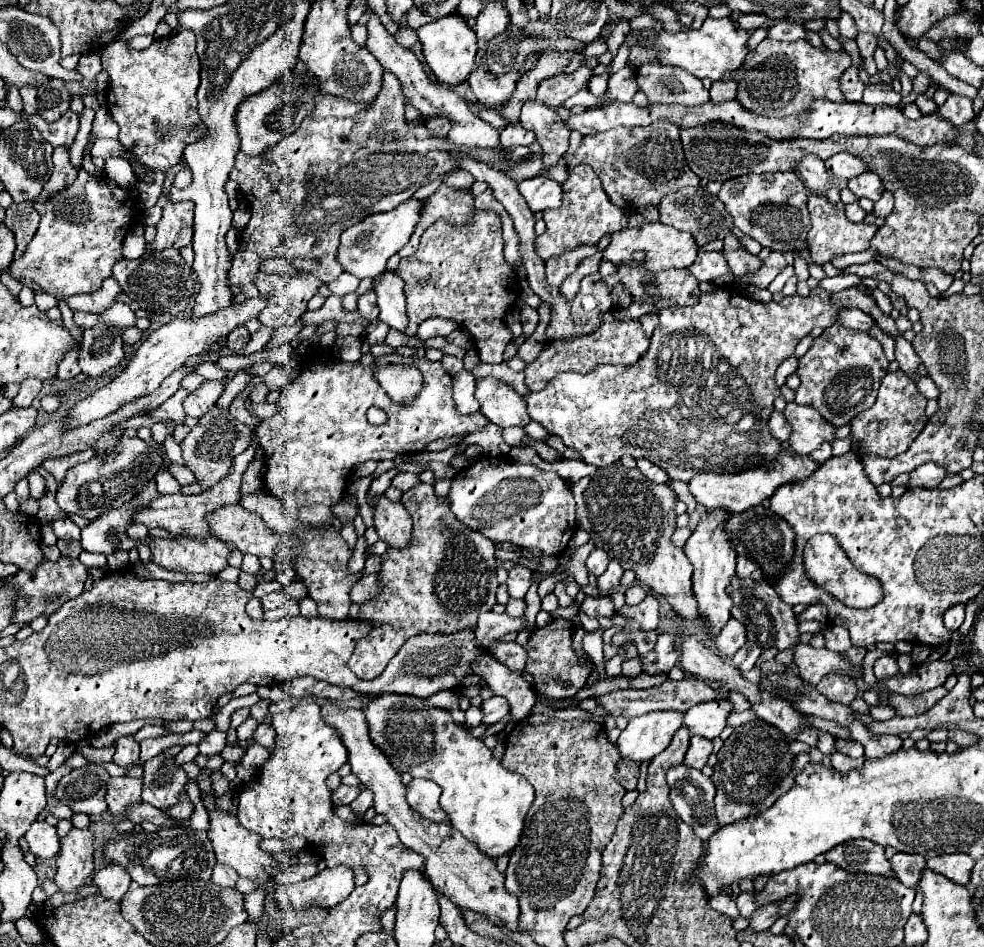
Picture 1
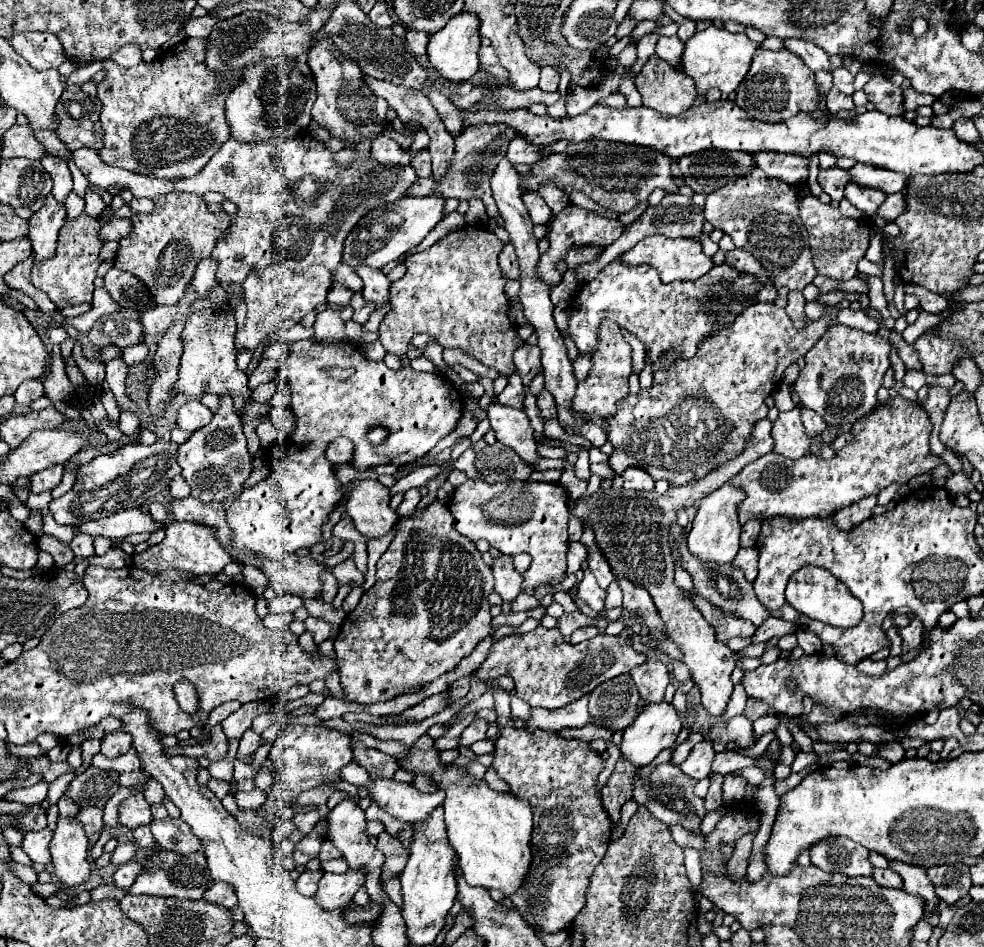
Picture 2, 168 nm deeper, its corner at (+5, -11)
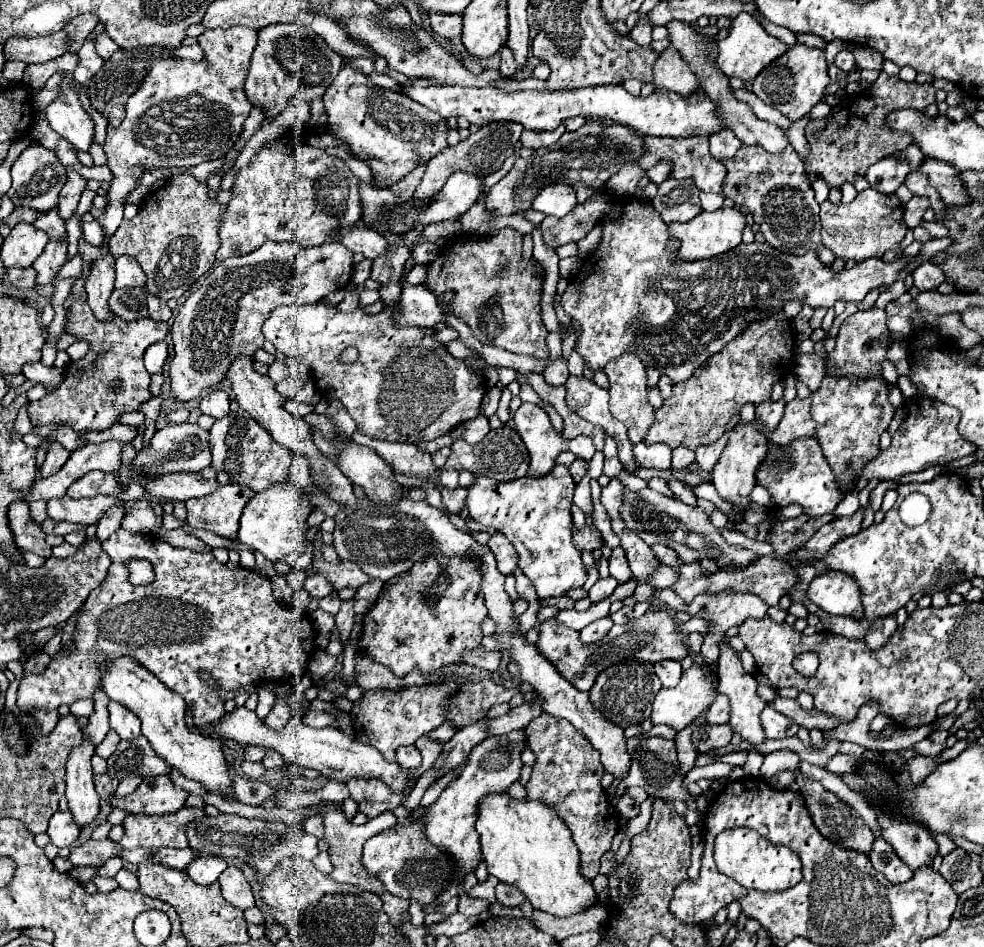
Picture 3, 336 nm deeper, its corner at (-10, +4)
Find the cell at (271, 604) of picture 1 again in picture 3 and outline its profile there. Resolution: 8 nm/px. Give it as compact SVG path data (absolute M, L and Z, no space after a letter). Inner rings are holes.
M313 575L313 577L307 577L305 581L305 591L315 597L315 599L323 599L325 595L333 593L335 589L331 587L329 581L325 581L325 577L319 577L319 575Z

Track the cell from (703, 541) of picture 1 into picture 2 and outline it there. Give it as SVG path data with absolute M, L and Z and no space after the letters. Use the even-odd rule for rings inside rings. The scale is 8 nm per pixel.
M726 482L712 494L704 496L698 506L698 514L692 522L692 530L688 534L688 548L694 556L702 562L718 562L728 564L734 560L736 552L740 550L740 522L738 522L738 504L744 498L744 490L736 488L734 484Z

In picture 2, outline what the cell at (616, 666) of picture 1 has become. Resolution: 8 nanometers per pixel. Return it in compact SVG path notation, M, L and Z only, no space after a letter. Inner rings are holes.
M650 658L646 664L630 670L630 676L634 678L634 682L638 686L642 700L648 700L654 704L664 700L664 690L670 682L670 672L664 662Z

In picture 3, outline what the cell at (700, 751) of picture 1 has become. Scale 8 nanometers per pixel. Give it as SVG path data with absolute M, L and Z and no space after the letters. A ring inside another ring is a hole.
M703 725L697 731L697 737L693 737L693 739L695 739L699 753L707 753L707 751L725 747L731 741L731 735L733 735L733 731L729 725Z

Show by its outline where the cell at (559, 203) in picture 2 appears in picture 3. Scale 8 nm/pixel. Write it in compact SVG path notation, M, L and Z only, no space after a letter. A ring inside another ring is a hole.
M597 193L595 197L589 197L585 203L577 203L565 217L545 217L541 223L543 239L551 249L557 249L559 245L565 245L569 241L579 241L609 211L611 211L609 197Z

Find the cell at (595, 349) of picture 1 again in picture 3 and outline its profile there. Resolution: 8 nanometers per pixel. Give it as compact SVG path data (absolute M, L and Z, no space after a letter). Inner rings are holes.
M623 353L623 357L617 357L617 359L613 359L605 365L605 373L609 377L609 393L611 393L609 407L611 407L611 413L615 415L615 419L619 419L627 427L629 439L633 443L643 441L643 437L645 437L645 433L647 433L647 429L651 427L651 421L653 421L653 407L649 405L649 401L645 397L647 375L645 375L641 359L633 353Z

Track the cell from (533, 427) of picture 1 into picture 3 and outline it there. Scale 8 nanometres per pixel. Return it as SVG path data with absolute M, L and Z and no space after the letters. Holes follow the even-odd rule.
M635 443L633 445L633 455L639 467L645 469L671 469L671 449L663 443L655 445L645 445L645 443Z

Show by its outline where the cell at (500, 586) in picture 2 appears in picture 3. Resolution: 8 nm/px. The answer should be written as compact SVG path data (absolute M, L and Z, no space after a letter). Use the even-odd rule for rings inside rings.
M497 533L489 539L489 549L497 559L497 567L503 575L513 575L513 571L519 565L519 555L515 551L515 547L511 545L511 541L507 541L507 537L503 537L503 533Z

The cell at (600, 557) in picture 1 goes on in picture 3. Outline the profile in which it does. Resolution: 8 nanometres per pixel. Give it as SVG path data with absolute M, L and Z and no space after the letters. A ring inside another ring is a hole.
M615 547L611 557L609 557L609 573L611 577L615 577L619 583L625 583L631 579L631 569L627 565L627 559L625 559L625 553L621 547Z

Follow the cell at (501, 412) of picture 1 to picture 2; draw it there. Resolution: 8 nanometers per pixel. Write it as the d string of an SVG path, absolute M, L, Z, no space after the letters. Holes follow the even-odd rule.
M490 404L488 418L498 442L512 448L528 466L534 468L540 460L540 454L536 452L538 442L534 438L534 428L530 426L530 420L524 414L524 410L502 404Z

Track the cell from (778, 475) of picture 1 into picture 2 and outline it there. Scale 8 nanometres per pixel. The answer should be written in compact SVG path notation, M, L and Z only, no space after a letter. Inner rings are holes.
M894 396L854 424L852 434L856 440L838 450L832 460L816 456L790 460L778 454L766 454L756 462L750 462L730 480L746 492L744 502L738 506L740 524L746 524L752 518L764 520L772 516L824 518L870 494L878 494L890 484L906 484L944 464L940 456L930 452L930 432L932 422L926 410L916 402Z

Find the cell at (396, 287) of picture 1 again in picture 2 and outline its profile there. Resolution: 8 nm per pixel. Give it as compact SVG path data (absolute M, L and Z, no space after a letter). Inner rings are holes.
M356 268L356 274L362 278L364 282L364 290L362 296L368 302L374 302L376 306L384 306L386 302L390 302L390 282L388 278L382 274L382 270L374 270L374 268Z

